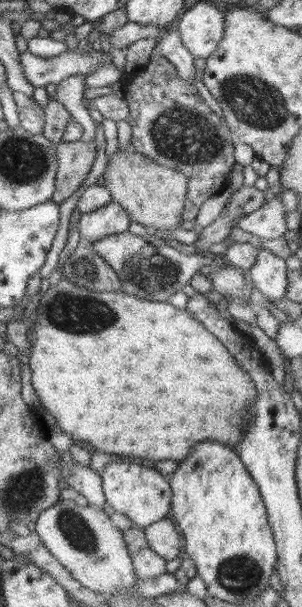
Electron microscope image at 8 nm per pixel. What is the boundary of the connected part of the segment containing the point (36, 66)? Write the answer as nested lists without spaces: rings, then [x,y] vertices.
[[[66,50],[59,56],[51,58],[41,58],[29,51],[20,53],[20,63],[25,78],[28,78],[28,81],[35,87],[46,87],[48,84],[58,85],[68,76],[87,76],[105,61],[112,62],[110,54],[105,51],[83,53]]]

